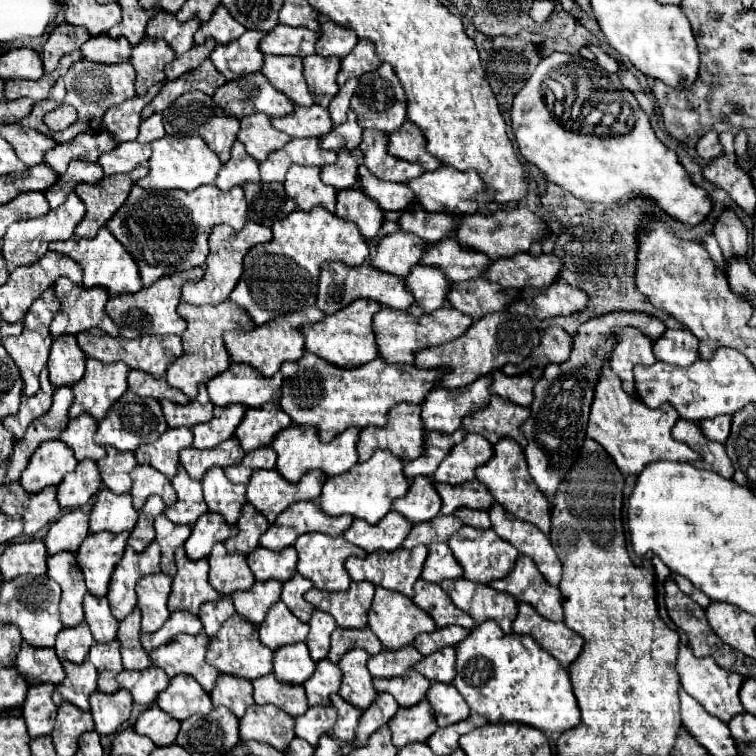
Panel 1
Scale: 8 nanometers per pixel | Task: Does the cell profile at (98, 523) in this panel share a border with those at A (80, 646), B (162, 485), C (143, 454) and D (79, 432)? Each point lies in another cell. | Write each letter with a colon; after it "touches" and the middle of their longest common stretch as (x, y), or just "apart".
A: apart
B: touches (132, 502)
C: apart
D: apart

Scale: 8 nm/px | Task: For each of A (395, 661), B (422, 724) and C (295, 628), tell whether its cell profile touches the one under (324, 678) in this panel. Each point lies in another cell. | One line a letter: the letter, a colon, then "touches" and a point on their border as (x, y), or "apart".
A: apart
B: apart
C: apart

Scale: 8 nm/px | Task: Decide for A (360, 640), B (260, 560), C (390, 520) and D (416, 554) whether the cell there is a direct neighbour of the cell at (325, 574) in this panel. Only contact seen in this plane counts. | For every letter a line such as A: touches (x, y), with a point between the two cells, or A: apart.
A: apart
B: touches (297, 558)
C: touches (355, 544)
D: touches (346, 567)

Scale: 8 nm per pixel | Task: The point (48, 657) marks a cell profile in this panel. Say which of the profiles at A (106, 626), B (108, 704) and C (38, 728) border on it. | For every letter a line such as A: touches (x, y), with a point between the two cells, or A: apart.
A: apart
B: apart
C: touches (44, 682)

